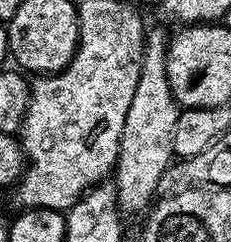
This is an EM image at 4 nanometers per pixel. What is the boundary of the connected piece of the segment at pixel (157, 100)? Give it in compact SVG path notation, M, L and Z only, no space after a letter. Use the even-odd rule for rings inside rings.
M159 30L146 35L137 92L133 92L133 104L129 104L129 116L125 116L125 128L119 141L119 159L113 171L115 201L124 215L142 215L152 205L151 196L156 195L161 176L173 166L173 128L177 128L181 107L171 95L171 85L167 79L165 59L168 45L168 39L163 39Z

